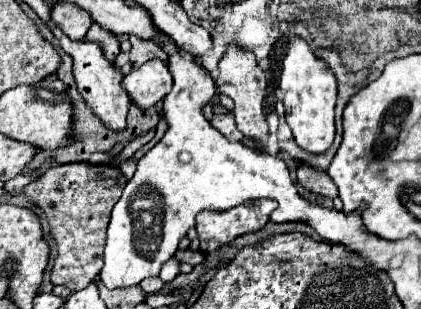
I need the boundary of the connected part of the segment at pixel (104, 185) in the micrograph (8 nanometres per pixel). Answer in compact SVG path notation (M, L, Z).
M88 162L60 164L48 168L42 176L24 188L24 196L46 212L50 224L50 238L58 248L52 266L52 284L62 284L72 292L86 288L96 280L102 268L102 252L110 210L122 196L120 172L108 168L110 164L94 166Z

